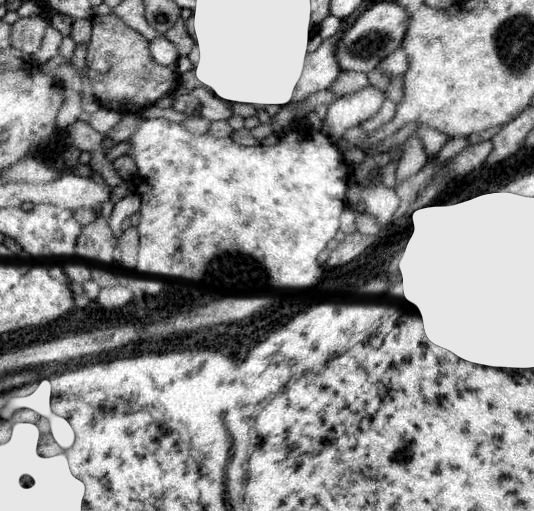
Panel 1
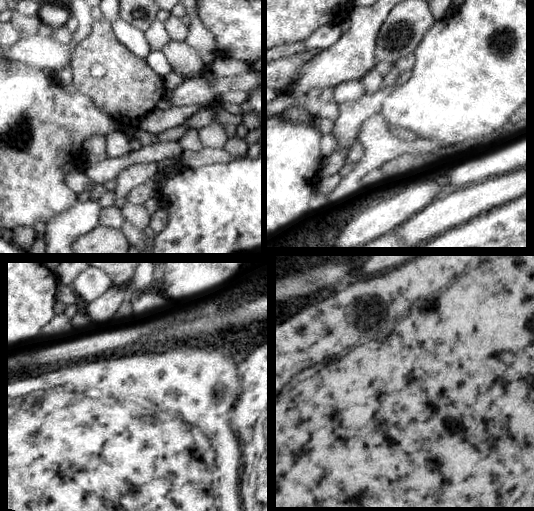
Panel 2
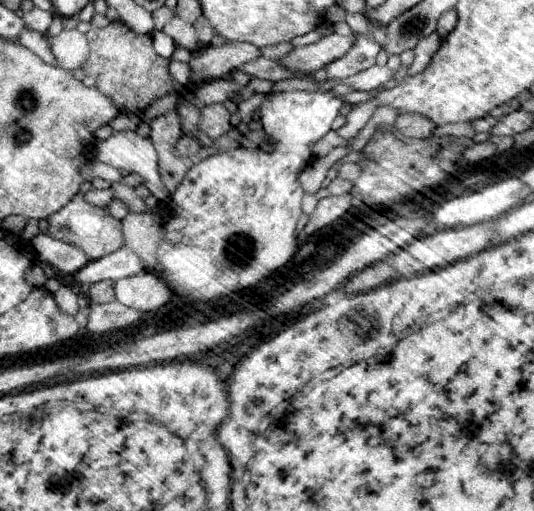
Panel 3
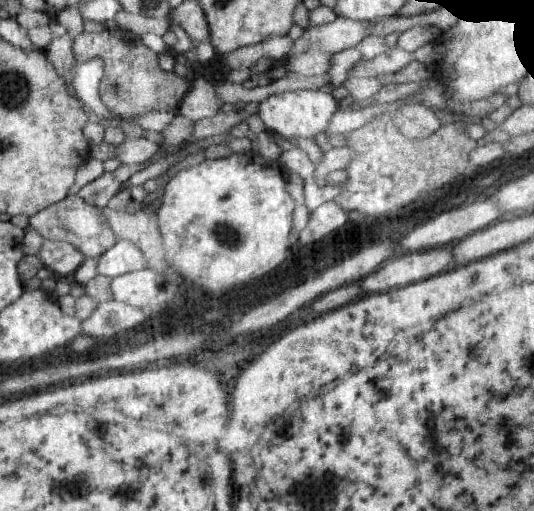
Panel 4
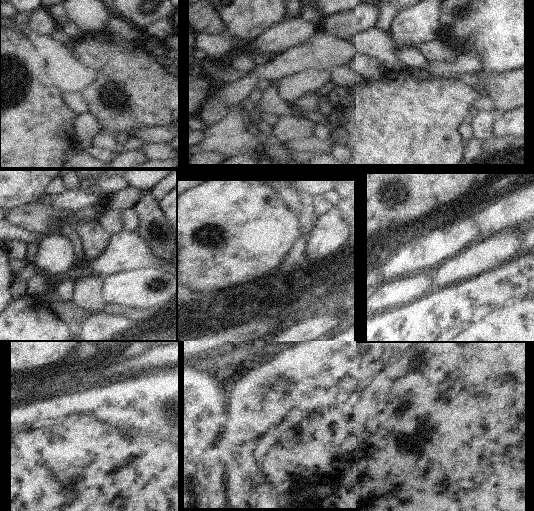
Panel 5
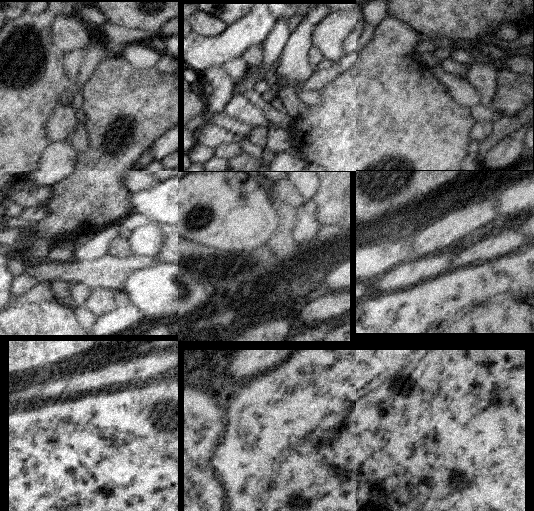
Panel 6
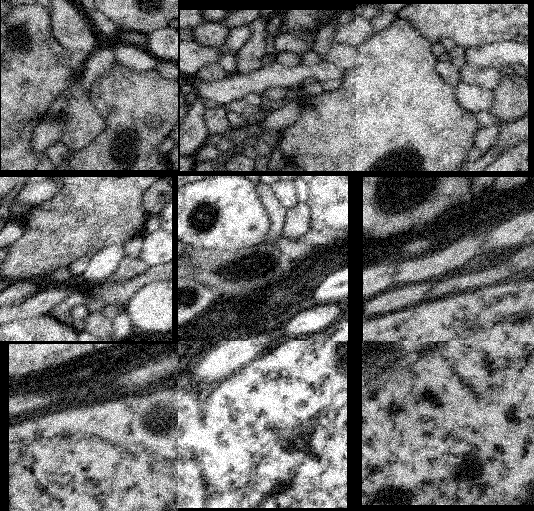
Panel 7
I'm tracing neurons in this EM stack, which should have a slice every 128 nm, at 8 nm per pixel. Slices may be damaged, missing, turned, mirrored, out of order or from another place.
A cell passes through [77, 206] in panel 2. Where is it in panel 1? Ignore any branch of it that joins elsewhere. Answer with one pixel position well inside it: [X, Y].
[50, 234]

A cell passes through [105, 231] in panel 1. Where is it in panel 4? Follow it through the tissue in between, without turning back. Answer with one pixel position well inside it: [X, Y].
[73, 221]

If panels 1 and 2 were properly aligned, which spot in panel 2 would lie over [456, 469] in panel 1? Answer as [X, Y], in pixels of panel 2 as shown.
[447, 471]

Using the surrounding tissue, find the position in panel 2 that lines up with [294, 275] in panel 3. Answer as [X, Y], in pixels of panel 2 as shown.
[293, 261]

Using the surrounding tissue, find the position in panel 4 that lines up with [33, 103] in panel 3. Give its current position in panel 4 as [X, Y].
[25, 102]

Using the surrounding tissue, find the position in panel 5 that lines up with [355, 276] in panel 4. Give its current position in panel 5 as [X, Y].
[377, 285]

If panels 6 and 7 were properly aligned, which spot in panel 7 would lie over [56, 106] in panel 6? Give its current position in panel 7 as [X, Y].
[56, 102]

